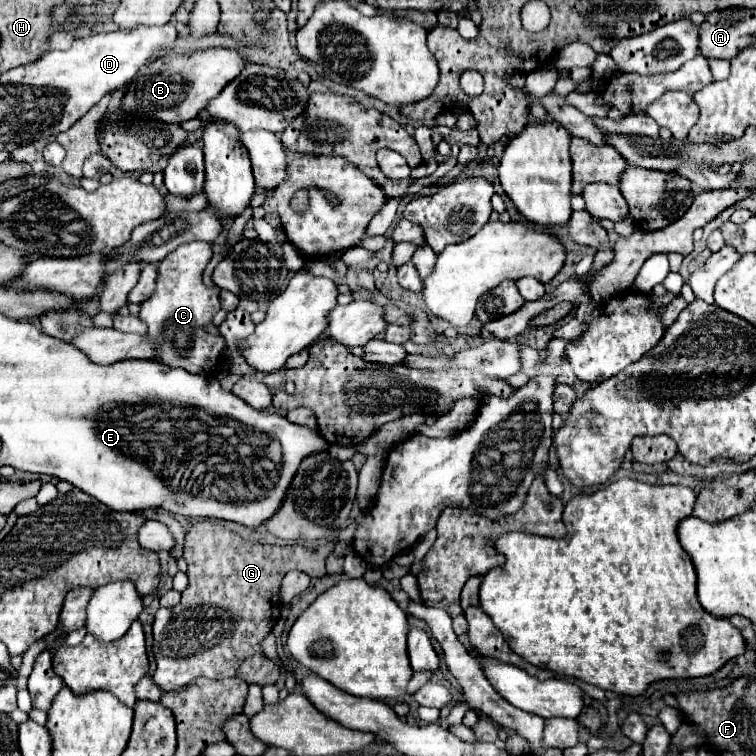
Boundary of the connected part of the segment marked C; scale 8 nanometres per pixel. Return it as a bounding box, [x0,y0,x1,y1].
[139,242,225,378]

